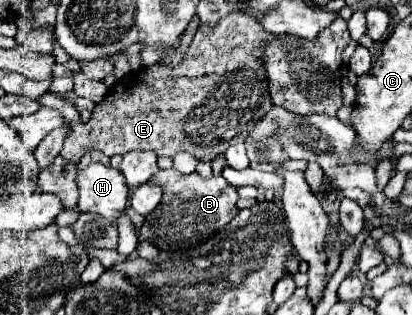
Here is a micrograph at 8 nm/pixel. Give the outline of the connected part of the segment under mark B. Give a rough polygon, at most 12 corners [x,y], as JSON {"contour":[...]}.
{"contour":[[158,171],[140,241],[184,251],[240,211],[224,177]]}

